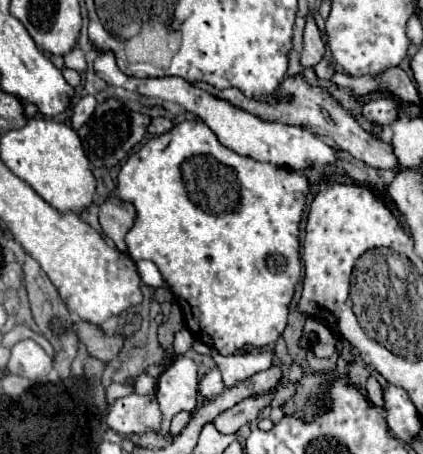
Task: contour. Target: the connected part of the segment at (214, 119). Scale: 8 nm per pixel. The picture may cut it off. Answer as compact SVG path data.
M99 51L97 59L95 59L95 73L109 85L117 85L117 87L135 91L145 97L155 97L159 101L171 101L171 103L181 105L189 113L195 113L197 117L201 117L227 149L231 149L243 157L251 157L255 161L267 161L267 163L273 163L279 167L289 167L295 171L301 171L313 163L319 163L319 165L335 163L333 147L327 141L323 141L319 135L313 135L313 133L305 131L303 127L283 125L283 123L275 123L275 121L263 121L261 117L255 117L253 113L215 97L205 89L191 85L183 77L161 77L161 79L129 77L117 67L115 55L111 51Z

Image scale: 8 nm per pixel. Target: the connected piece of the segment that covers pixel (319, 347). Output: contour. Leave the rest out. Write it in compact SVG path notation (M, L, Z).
M307 317L307 323L305 323L299 345L303 349L313 347L313 355L317 355L317 357L331 357L333 351L335 351L337 341L335 341L333 331L325 323L321 323L319 319Z

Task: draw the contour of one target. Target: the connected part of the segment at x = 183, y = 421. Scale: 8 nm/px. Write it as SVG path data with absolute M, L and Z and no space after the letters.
M181 411L181 413L177 413L177 415L173 417L173 421L171 421L171 431L169 431L169 435L177 435L177 433L181 433L181 429L189 423L189 419L191 419L191 413L189 413L189 411Z

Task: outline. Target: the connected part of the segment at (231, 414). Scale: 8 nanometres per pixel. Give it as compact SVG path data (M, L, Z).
M265 395L265 397L247 397L243 401L239 401L237 405L233 405L231 409L225 409L223 413L219 413L219 417L215 417L215 427L221 433L235 433L239 427L243 427L245 423L253 419L257 419L259 411L263 407L267 407L273 401L273 395Z

